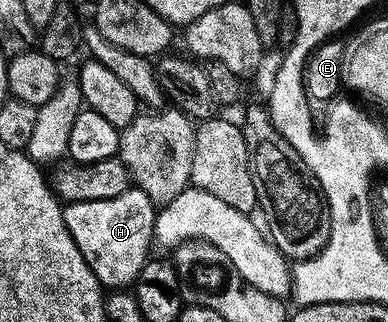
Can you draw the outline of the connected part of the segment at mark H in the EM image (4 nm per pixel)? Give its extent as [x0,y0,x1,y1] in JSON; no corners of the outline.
[63,190,157,290]

